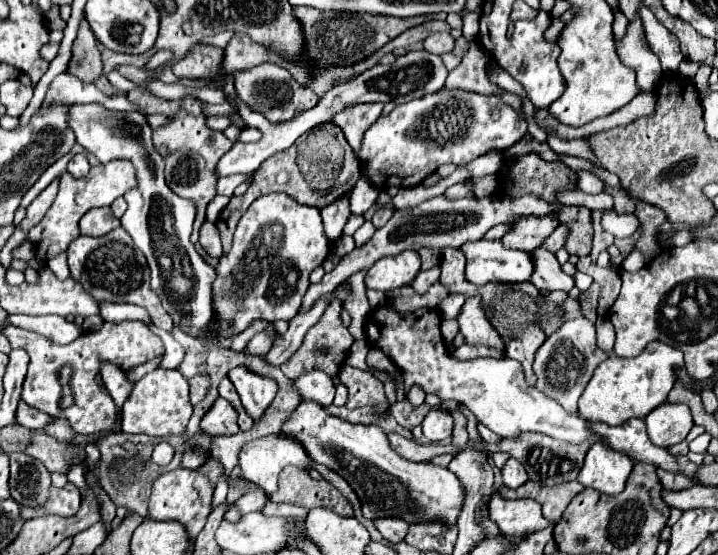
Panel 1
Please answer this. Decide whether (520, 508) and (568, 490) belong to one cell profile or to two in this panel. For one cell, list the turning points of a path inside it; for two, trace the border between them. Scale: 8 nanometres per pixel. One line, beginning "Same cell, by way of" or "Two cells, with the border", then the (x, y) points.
Two cells, with the border (497, 491), (499, 496), (509, 500), (521, 498), (535, 499), (538, 503), (541, 503), (542, 513), (550, 521), (553, 521), (554, 525)

